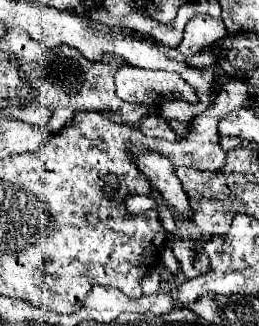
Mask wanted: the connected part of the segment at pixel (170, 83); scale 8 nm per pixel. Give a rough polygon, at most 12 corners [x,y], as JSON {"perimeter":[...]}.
{"perimeter":[[121,67],[117,95],[157,105],[197,103],[177,73]]}

